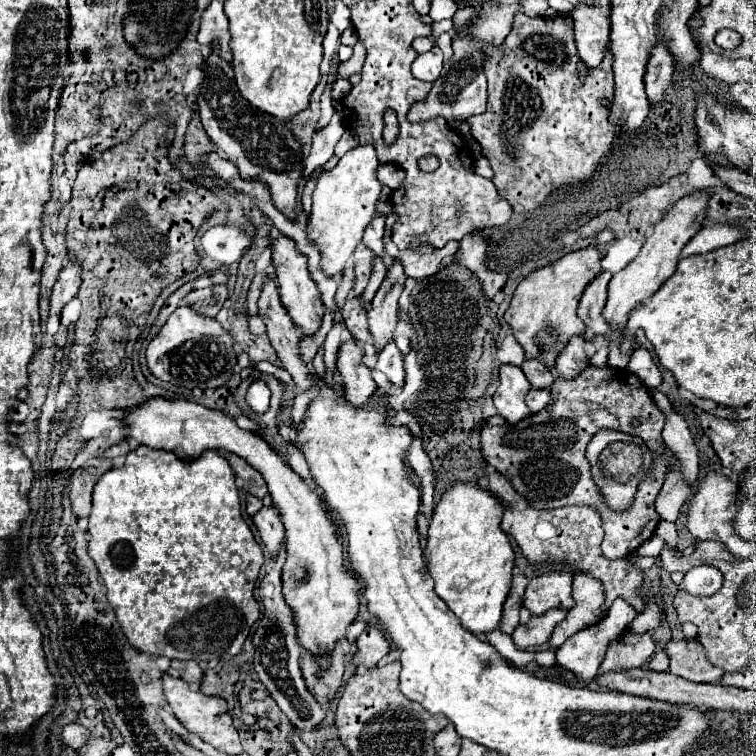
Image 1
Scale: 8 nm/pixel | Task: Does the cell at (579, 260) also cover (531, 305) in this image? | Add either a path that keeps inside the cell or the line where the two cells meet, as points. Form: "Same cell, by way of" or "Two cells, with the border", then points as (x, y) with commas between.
Same cell, by way of (562, 288)

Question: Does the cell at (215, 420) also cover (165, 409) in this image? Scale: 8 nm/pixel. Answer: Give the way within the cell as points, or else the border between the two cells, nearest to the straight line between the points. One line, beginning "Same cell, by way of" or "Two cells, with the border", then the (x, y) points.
Same cell, by way of (190, 409)

